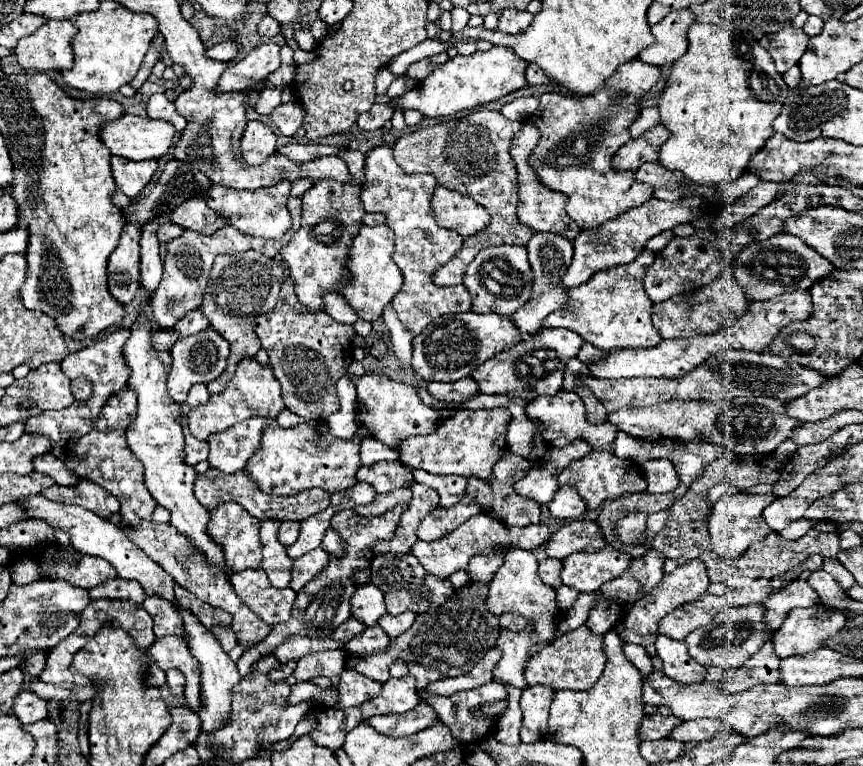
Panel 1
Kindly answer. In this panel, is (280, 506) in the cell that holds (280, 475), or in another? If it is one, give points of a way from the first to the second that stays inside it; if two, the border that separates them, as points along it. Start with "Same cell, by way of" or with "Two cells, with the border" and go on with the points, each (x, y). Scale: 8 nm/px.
Two cells, with the border (253, 480), (262, 492), (276, 496), (294, 496), (295, 493), (308, 489)

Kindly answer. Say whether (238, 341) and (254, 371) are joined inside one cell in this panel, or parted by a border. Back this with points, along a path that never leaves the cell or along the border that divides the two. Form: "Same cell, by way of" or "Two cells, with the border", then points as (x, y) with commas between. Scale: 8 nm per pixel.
Two cells, with the border (211, 394), (223, 392), (225, 385), (227, 385), (229, 381), (232, 381), (237, 365), (245, 357), (256, 357)

